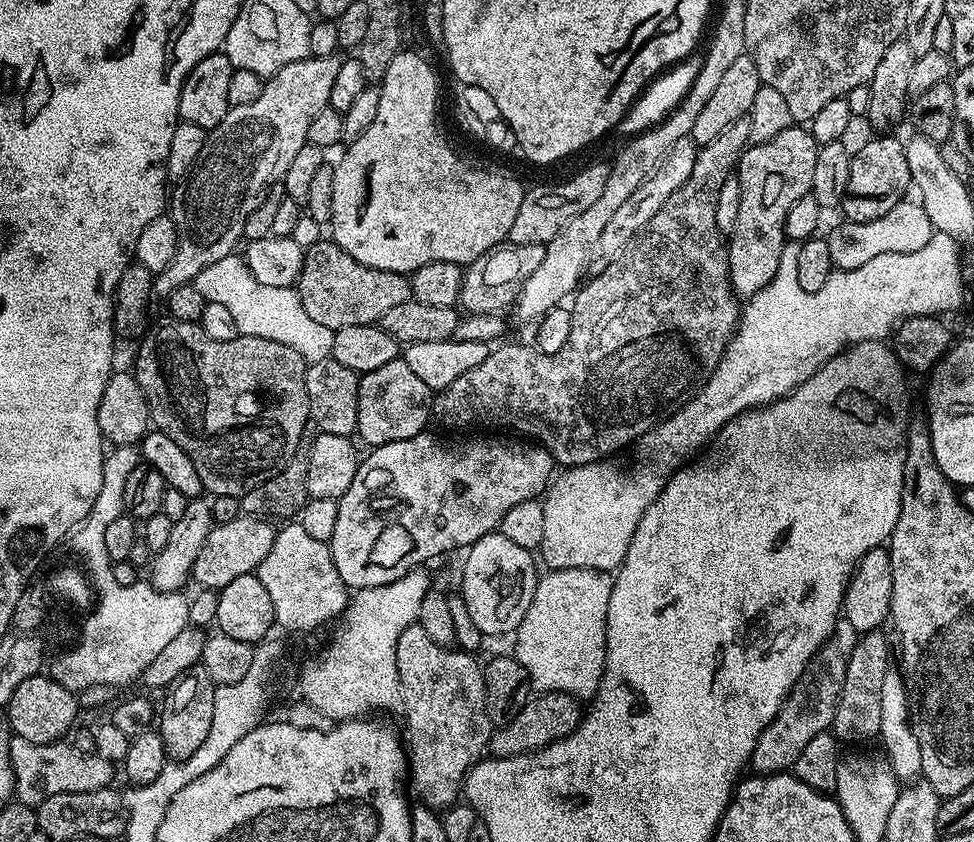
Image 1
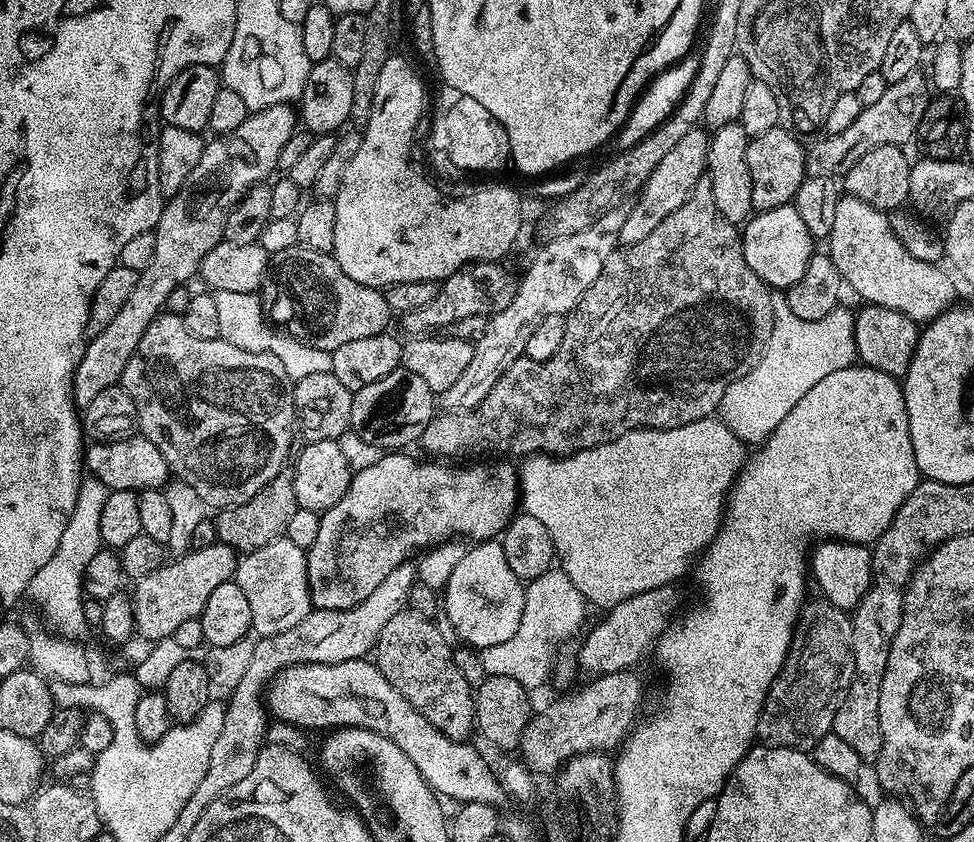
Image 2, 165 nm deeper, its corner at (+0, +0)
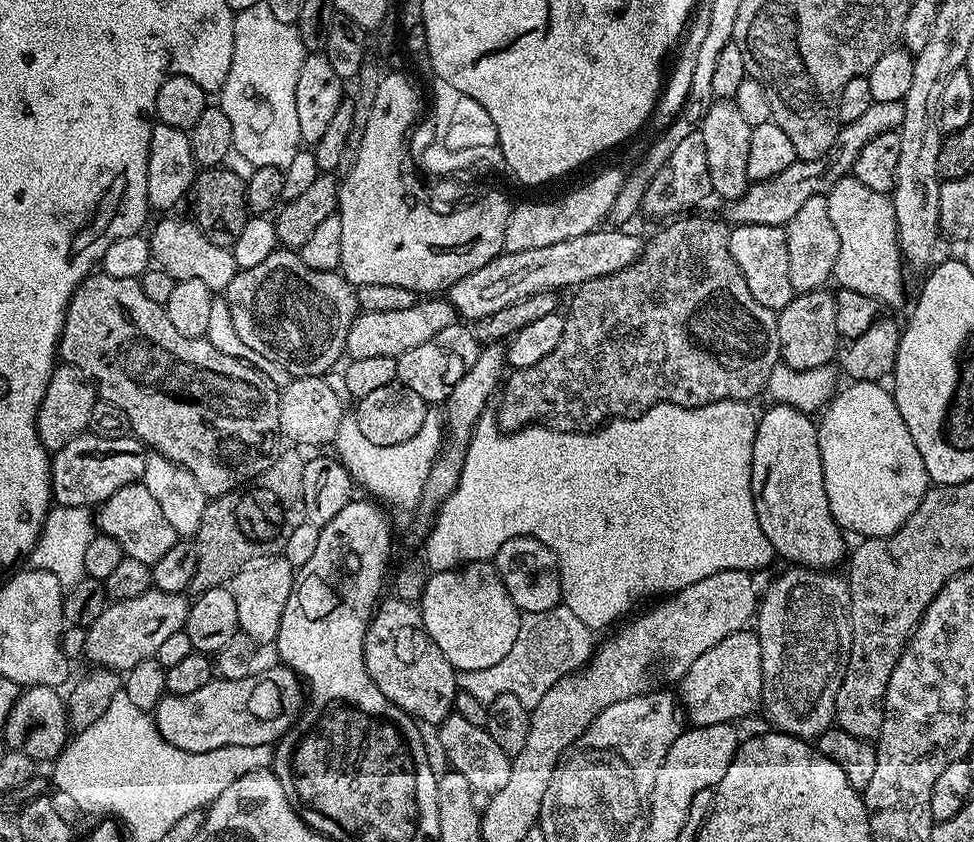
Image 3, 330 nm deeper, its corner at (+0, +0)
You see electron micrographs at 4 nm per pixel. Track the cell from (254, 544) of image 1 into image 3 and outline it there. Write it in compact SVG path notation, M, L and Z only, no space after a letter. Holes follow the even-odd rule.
M155 587L138 594L138 598L109 603L87 628L83 659L89 660L89 665L92 666L111 668L121 674L127 673L138 662L153 659L162 642L170 634L176 634L183 629L189 607L190 600L187 595L164 593Z

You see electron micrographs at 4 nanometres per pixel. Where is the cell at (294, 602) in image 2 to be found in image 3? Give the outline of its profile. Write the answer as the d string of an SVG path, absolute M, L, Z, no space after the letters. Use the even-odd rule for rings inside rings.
M282 554L250 558L232 581L230 587L234 594L234 606L238 606L240 631L246 633L258 646L271 645L280 632L282 610L292 593L294 567Z

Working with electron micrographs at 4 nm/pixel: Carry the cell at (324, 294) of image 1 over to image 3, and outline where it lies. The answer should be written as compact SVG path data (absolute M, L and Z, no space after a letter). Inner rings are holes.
M277 250L270 254L270 258L265 258L259 266L250 266L249 268L237 271L236 277L228 283L226 299L230 306L230 322L234 322L234 330L238 330L238 338L242 338L242 342L246 342L246 346L263 350L267 353L267 356L268 352L272 352L268 356L269 361L267 363L277 368L286 369L289 377L292 378L298 376L324 376L328 374L328 371L336 363L339 365L342 357L345 355L346 334L350 334L350 326L356 321L358 315L356 288L349 284L339 271L323 272L322 270L310 270L310 266L306 266L306 262L300 260L299 251L296 250Z

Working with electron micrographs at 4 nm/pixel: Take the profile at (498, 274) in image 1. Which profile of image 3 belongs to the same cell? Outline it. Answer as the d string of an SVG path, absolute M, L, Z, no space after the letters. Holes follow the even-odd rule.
M420 298L406 310L389 310L379 314L360 312L350 326L350 334L346 334L344 350L348 360L401 356L406 354L406 350L414 350L414 346L422 346L422 342L430 342L438 330L446 330L446 326L457 323L457 320L457 314L447 298Z

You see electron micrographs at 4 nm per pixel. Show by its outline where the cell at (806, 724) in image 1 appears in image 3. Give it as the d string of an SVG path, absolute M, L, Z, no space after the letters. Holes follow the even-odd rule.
M788 566L788 569L769 586L763 589L758 600L758 611L754 617L754 631L760 638L762 646L762 694L760 702L762 712L768 715L768 720L773 729L777 732L785 732L788 736L797 736L799 740L809 742L815 741L816 737L824 733L828 728L833 727L836 718L836 699L838 690L842 690L844 675L848 669L848 659L852 649L852 617L849 613L850 594L848 593L848 582L843 575L835 576L837 573L832 570L817 570L803 566Z

